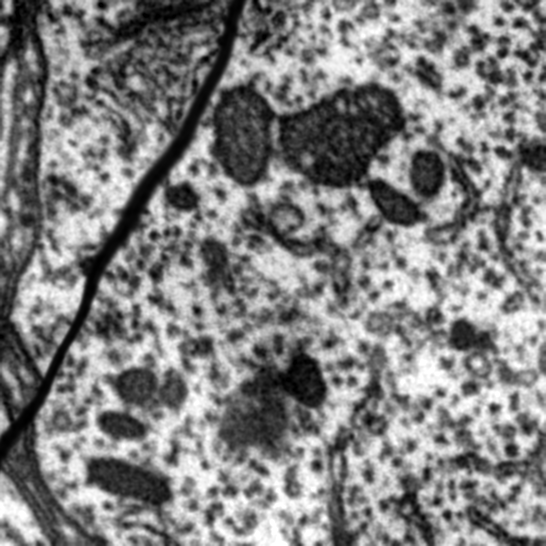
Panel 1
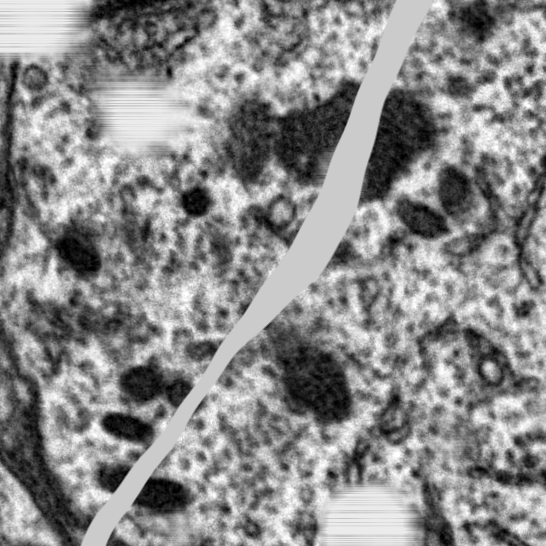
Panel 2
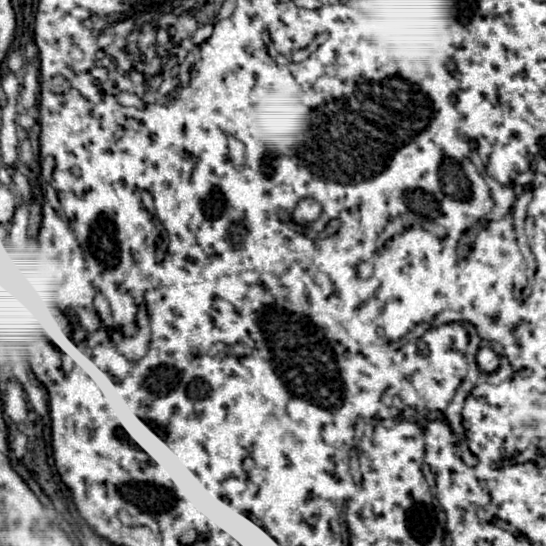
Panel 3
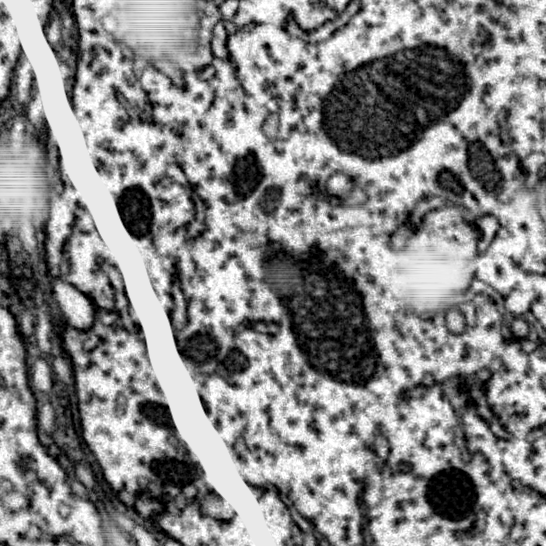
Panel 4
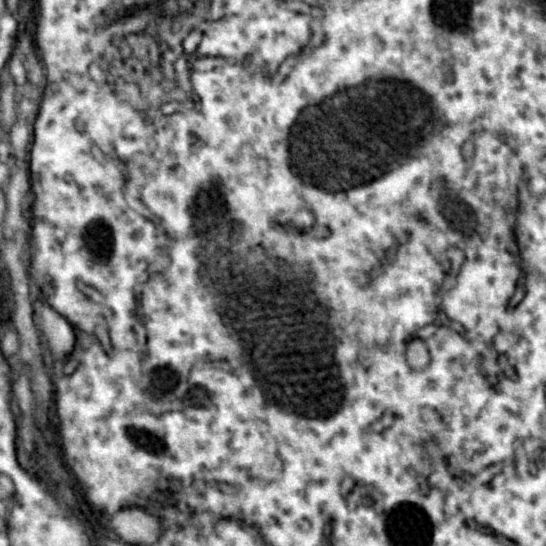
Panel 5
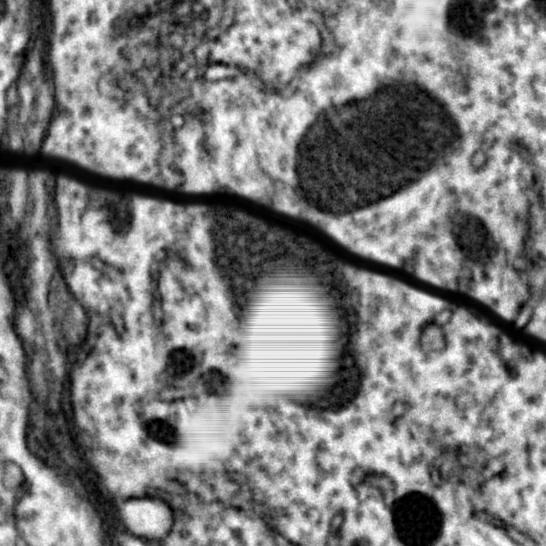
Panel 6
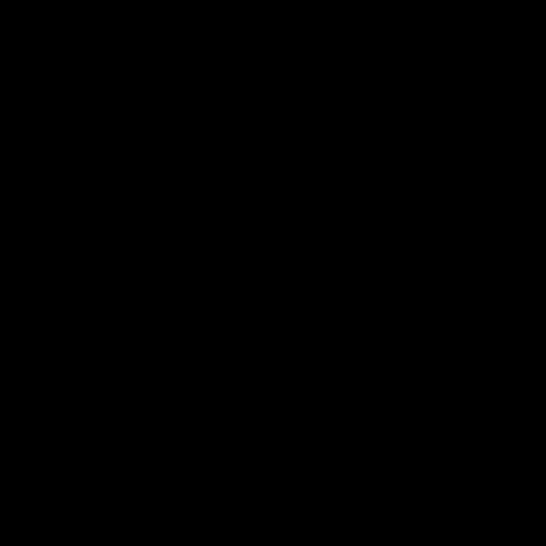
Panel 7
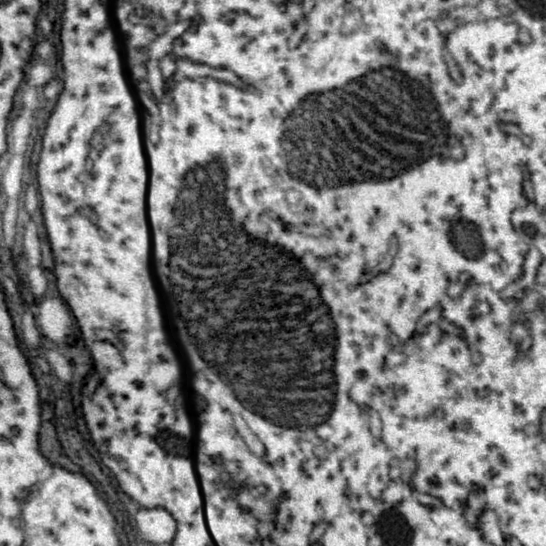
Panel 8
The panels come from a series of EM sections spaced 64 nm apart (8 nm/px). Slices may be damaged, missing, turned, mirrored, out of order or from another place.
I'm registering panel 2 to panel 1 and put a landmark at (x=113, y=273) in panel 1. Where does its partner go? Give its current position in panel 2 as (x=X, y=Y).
(x=119, y=276)

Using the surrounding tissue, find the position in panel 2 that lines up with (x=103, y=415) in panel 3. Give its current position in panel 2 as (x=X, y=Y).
(x=96, y=406)

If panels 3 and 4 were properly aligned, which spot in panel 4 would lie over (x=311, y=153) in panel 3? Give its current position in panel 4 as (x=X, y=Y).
(x=339, y=126)

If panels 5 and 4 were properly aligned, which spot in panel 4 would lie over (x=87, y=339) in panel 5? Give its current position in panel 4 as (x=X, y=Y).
(x=107, y=316)

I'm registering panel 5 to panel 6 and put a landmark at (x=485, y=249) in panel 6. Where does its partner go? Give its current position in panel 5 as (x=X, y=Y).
(x=477, y=233)

